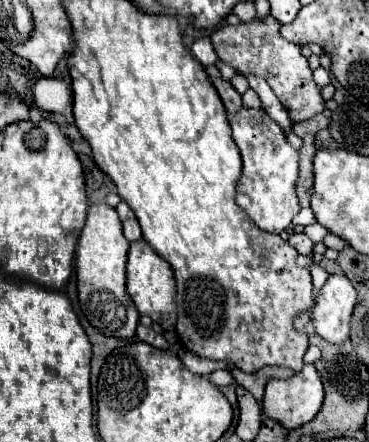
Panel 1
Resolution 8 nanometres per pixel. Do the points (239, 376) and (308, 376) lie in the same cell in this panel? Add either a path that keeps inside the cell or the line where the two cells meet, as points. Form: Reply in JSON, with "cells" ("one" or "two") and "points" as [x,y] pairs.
{"cells":"two","points":[[287,379],[291,378],[295,373]]}

